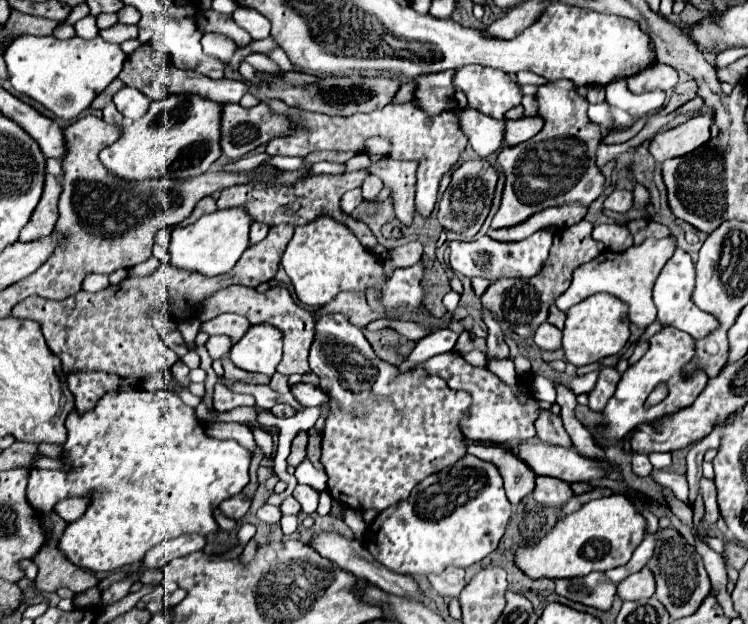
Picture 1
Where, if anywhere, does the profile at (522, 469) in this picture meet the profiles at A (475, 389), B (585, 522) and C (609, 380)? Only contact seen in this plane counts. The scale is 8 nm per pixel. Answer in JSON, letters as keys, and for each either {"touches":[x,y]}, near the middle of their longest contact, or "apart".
{"A":{"touches":[486,442]},"B":"apart","C":"apart"}

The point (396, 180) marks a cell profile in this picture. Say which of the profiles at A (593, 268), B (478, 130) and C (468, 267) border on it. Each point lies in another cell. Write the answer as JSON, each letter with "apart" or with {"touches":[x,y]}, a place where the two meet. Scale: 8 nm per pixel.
{"A":"apart","B":"apart","C":"apart"}

